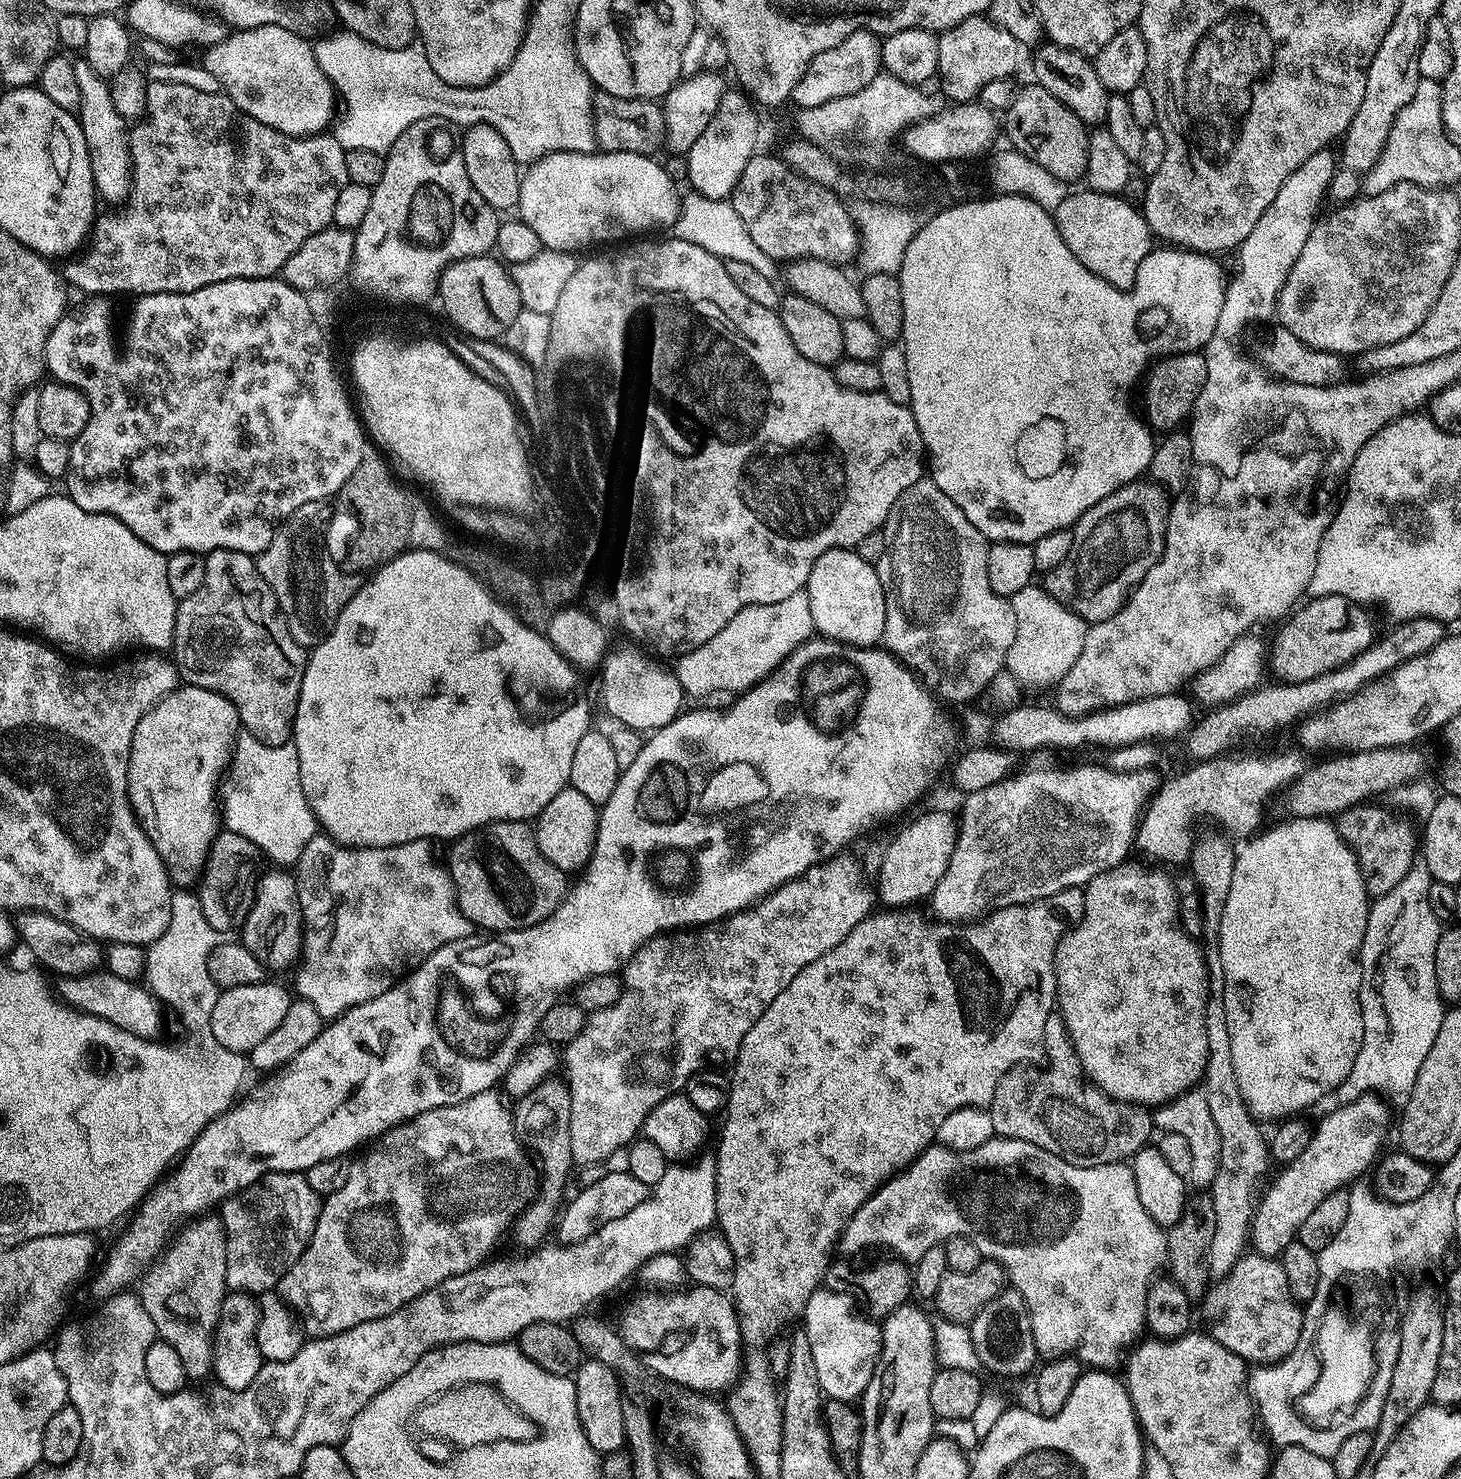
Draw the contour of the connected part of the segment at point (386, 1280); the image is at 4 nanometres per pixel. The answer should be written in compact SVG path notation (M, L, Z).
M489 1090L482 1094L474 1094L457 1104L418 1114L413 1120L407 1120L405 1124L399 1124L398 1127L380 1135L375 1143L363 1153L365 1156L361 1160L353 1159L351 1161L350 1178L346 1178L346 1186L342 1186L342 1190L338 1190L334 1194L323 1197L320 1217L314 1226L314 1234L310 1238L306 1250L298 1258L298 1262L294 1262L294 1266L290 1266L290 1270L281 1278L278 1285L280 1299L292 1309L298 1317L303 1331L309 1337L333 1336L339 1332L350 1330L362 1322L389 1316L390 1313L403 1308L414 1298L418 1298L423 1292L437 1288L442 1282L471 1272L473 1268L479 1268L485 1263L484 1258L499 1242L500 1235L503 1232L505 1235L509 1231L514 1217L522 1207L520 1163L526 1160L526 1154L520 1146L520 1139L517 1138L516 1130L512 1127L513 1113L504 1110L499 1095L501 1096L499 1091Z

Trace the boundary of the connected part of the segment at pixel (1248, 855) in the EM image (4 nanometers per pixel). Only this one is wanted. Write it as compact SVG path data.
M1297 816L1288 818L1285 824L1280 824L1269 832L1263 832L1241 843L1244 845L1235 853L1234 874L1231 879L1230 894L1228 894L1225 910L1222 913L1218 939L1224 975L1226 1021L1231 1021L1230 1054L1234 1058L1232 1076L1238 1078L1238 1090L1253 1117L1260 1122L1263 1120L1274 1122L1279 1118L1289 1117L1291 1114L1300 1114L1303 1108L1318 1103L1323 1096L1328 1096L1331 1092L1333 1095L1339 1089L1340 1083L1350 1074L1354 1066L1354 1058L1358 1058L1358 1050L1362 1046L1364 1037L1362 1006L1360 1005L1360 987L1362 986L1360 947L1362 938L1366 934L1370 897L1366 890L1360 863L1356 861L1356 855L1352 852L1352 845L1343 839L1339 827L1331 819L1318 816Z

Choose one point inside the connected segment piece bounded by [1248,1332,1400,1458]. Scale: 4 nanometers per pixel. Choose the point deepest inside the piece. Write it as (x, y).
(1269, 1386)

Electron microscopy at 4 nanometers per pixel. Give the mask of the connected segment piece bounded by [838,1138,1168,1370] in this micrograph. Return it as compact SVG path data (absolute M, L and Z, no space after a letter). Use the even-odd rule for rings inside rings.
M994 1138L978 1146L978 1150L966 1150L965 1152L945 1148L939 1142L933 1143L931 1148L921 1152L911 1164L889 1176L868 1201L856 1211L854 1218L850 1218L850 1222L844 1227L844 1232L838 1241L838 1248L848 1256L856 1256L859 1252L866 1251L867 1248L885 1248L886 1251L893 1252L896 1255L893 1257L901 1261L915 1262L922 1258L922 1254L926 1254L926 1250L941 1247L944 1241L955 1236L970 1238L970 1242L974 1242L974 1246L982 1250L985 1258L997 1260L1005 1268L1010 1277L1011 1287L1018 1289L1028 1307L1037 1357L1044 1360L1056 1360L1059 1356L1073 1355L1081 1365L1092 1370L1115 1369L1114 1366L1119 1360L1121 1363L1122 1353L1141 1339L1146 1328L1144 1319L1146 1318L1148 1288L1152 1281L1157 1279L1159 1272L1156 1271L1160 1267L1163 1269L1168 1259L1168 1238L1165 1229L1161 1228L1158 1222L1154 1222L1150 1214L1146 1214L1142 1201L1138 1199L1138 1186L1134 1183L1134 1174L1127 1163L1079 1168L1038 1146L1030 1146L1030 1142L1003 1138Z

